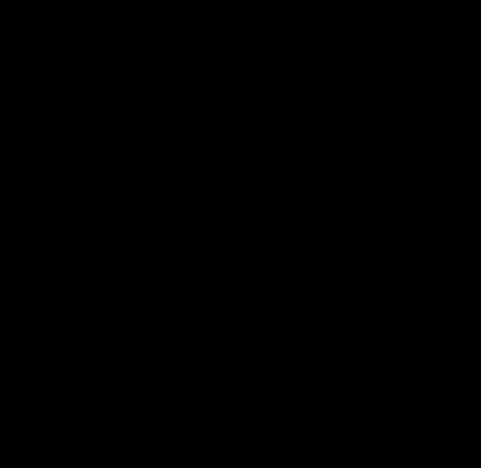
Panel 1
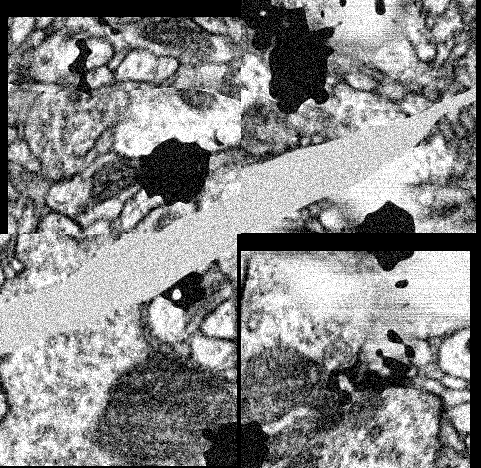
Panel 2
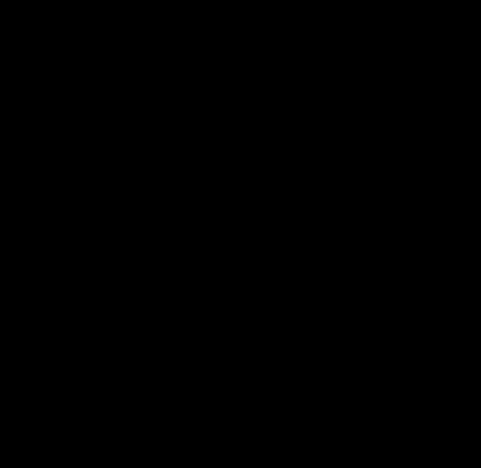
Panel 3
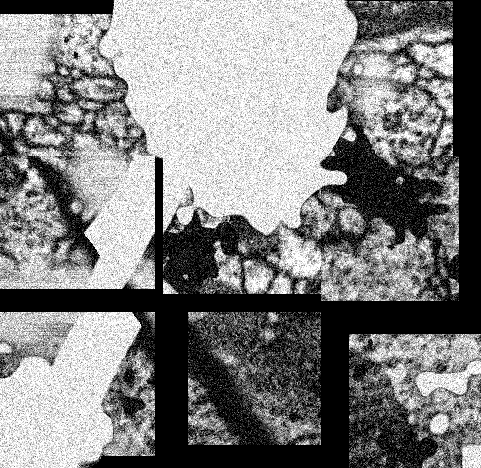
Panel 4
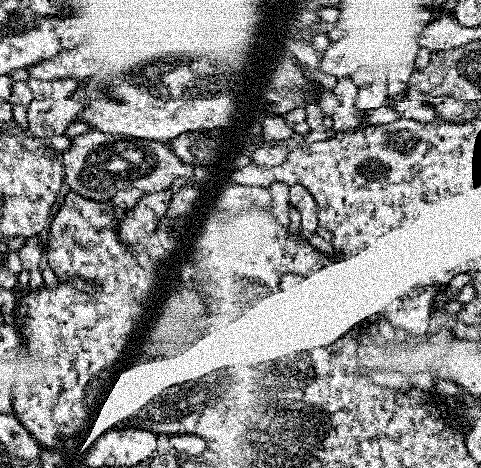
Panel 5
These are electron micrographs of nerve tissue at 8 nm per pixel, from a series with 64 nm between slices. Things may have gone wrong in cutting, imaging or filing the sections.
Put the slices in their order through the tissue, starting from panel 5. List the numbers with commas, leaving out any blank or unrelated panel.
5, 4, 2

